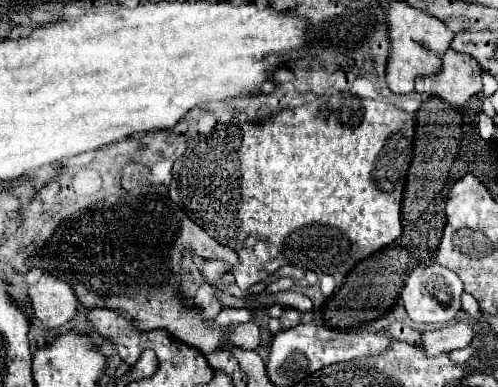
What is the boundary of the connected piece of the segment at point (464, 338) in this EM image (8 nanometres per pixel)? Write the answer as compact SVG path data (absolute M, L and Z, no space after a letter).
M456 322L456 324L448 324L442 328L434 328L434 330L426 330L422 332L422 342L420 346L424 346L424 352L428 352L428 356L436 356L442 352L452 352L456 348L464 348L472 342L472 326L466 322Z

